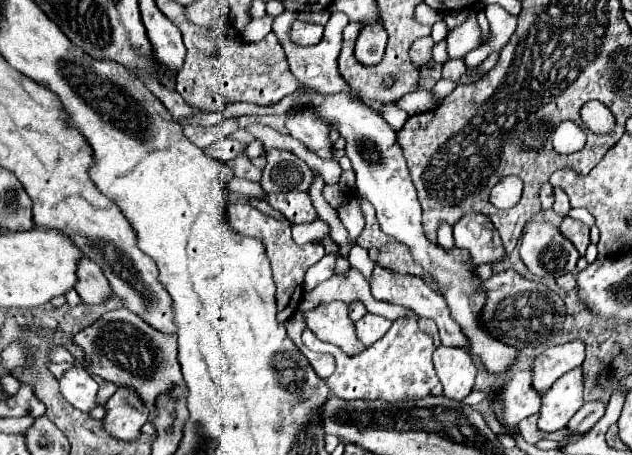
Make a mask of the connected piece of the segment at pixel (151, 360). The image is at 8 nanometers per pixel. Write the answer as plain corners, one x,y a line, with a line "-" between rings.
125,307
101,315
73,339
83,347
87,361
91,363
89,373
103,377
117,387
129,387
147,407
153,407
163,393
183,385
183,375
177,361
177,337
153,329

